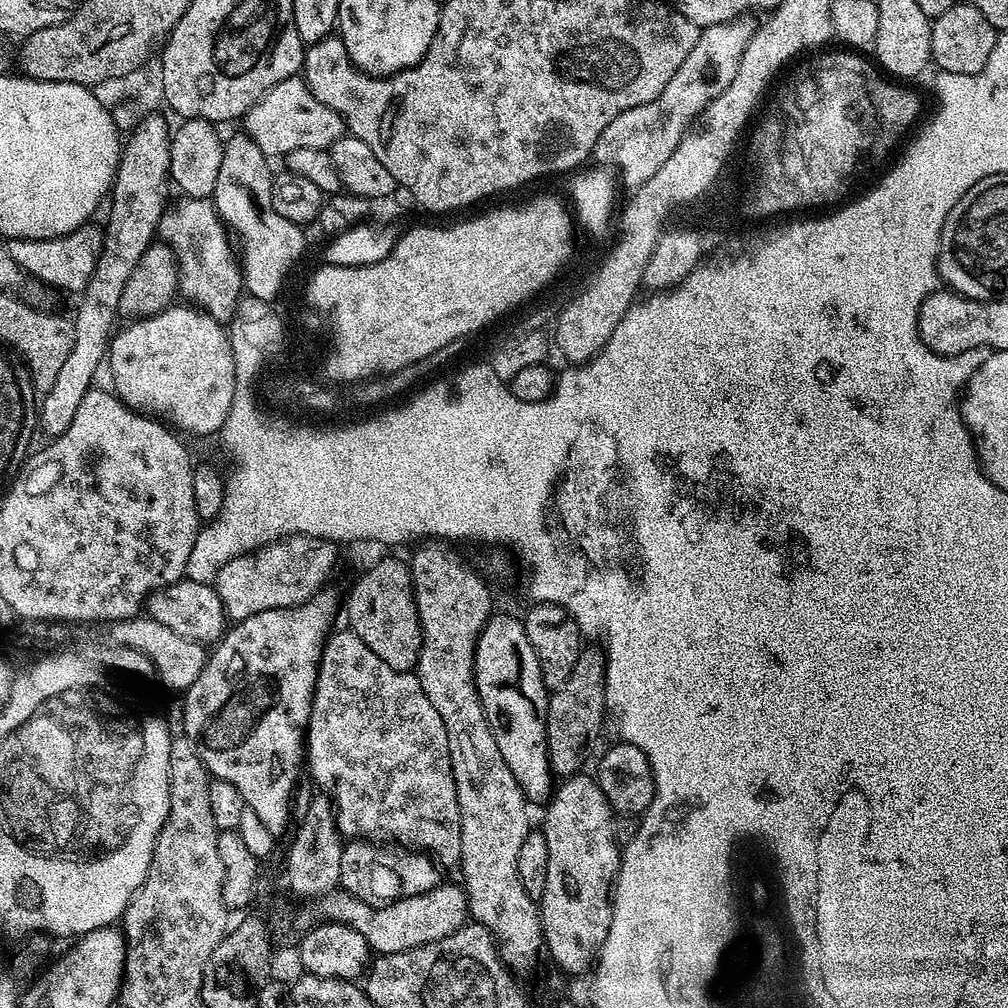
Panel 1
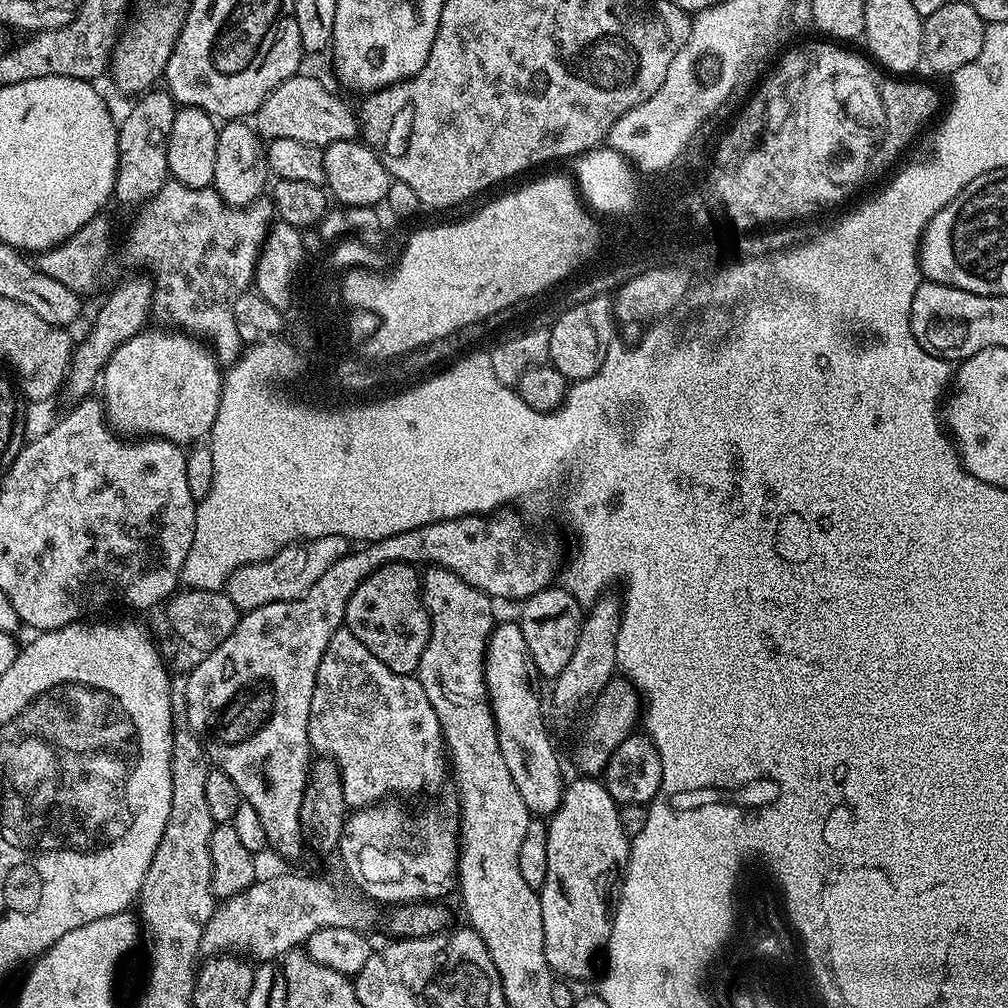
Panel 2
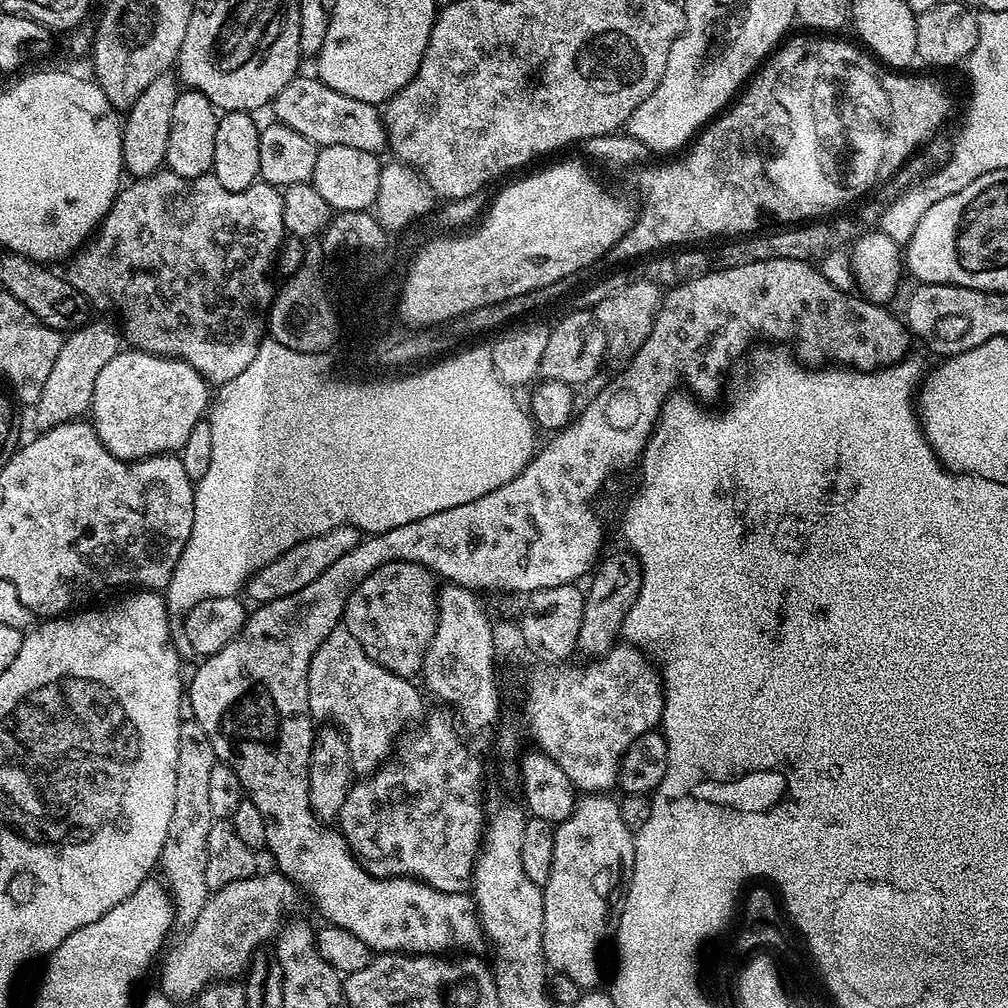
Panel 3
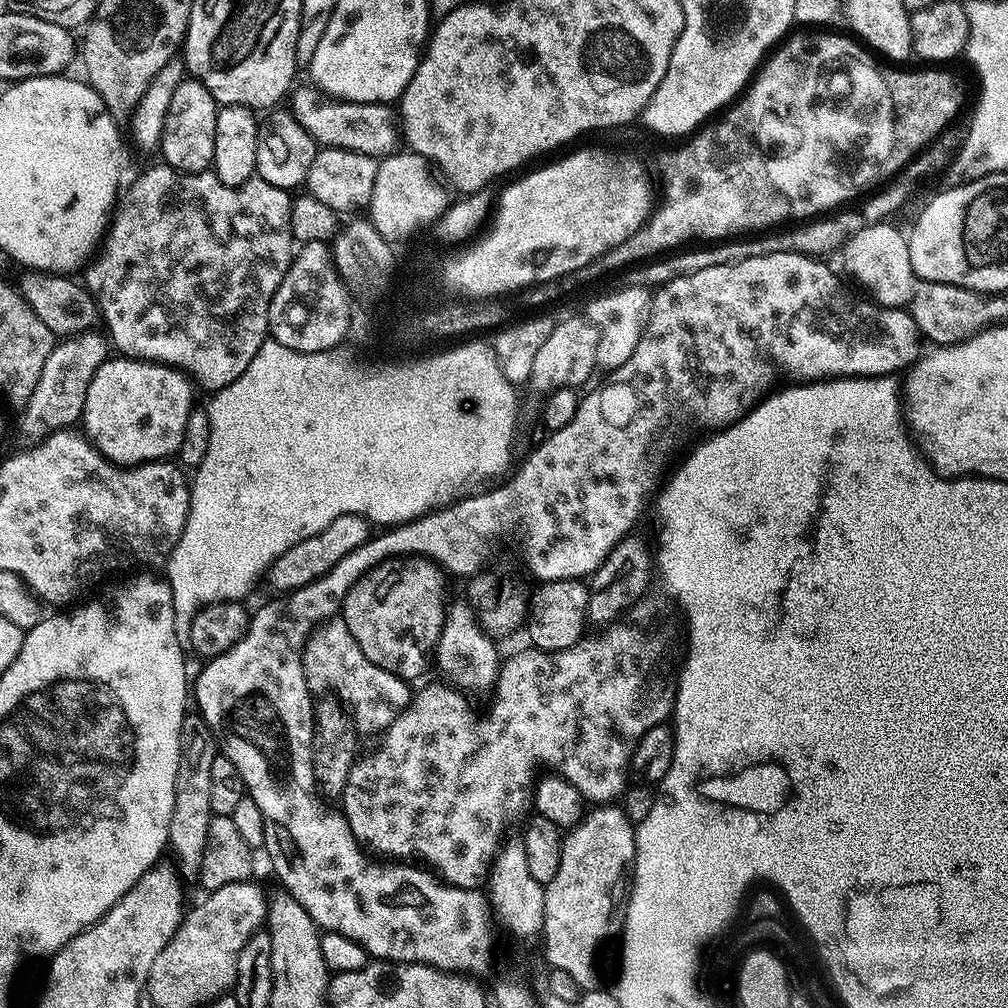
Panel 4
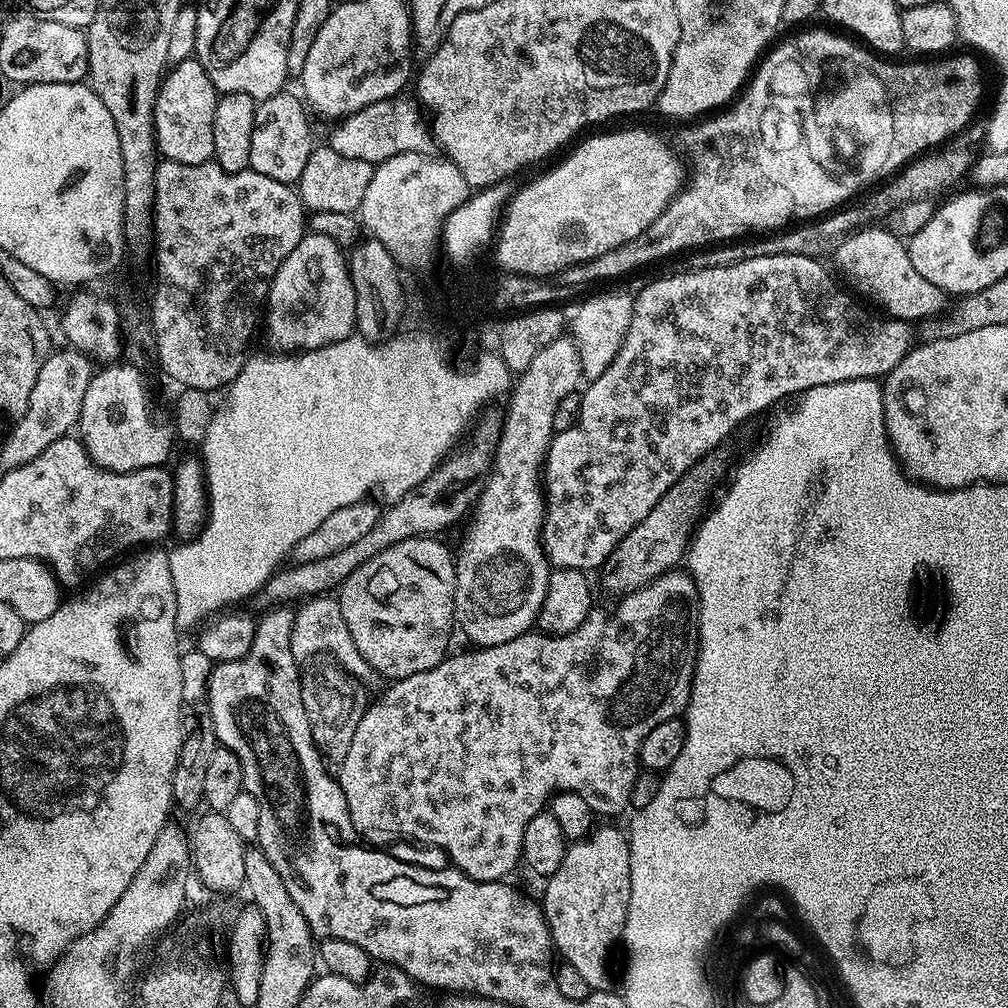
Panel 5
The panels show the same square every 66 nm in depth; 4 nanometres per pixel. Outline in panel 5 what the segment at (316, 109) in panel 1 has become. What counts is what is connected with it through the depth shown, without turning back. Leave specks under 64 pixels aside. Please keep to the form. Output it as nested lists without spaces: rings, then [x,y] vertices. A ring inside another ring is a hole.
[[[408,94],[391,96],[382,102],[374,102],[362,110],[343,117],[331,127],[332,133],[326,140],[327,147],[338,150],[338,154],[346,158],[364,160],[373,166],[403,152],[431,153],[434,148],[432,133],[422,115],[422,109],[419,103]]]

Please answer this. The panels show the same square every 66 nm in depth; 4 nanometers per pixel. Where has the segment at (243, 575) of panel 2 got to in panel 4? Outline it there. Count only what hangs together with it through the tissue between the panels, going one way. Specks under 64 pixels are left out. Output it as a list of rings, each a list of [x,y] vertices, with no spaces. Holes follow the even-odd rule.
[[[347,515],[334,518],[334,522],[330,522],[330,526],[326,526],[326,530],[322,530],[310,538],[302,538],[302,542],[298,542],[298,546],[290,546],[290,550],[286,550],[286,554],[282,554],[282,558],[278,558],[268,569],[266,580],[277,588],[275,590],[277,593],[293,592],[296,588],[301,588],[322,578],[334,565],[342,562],[342,558],[346,558],[346,554],[350,554],[350,550],[358,550],[358,546],[362,546],[362,542],[366,542],[373,532],[373,525],[363,516]]]

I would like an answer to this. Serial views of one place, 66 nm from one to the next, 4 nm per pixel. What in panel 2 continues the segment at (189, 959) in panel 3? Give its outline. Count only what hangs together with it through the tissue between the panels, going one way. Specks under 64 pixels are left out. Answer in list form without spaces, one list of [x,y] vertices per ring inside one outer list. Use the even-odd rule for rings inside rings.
[[[284,872],[281,876],[266,879],[263,877],[242,894],[231,896],[217,905],[203,932],[201,949],[210,956],[231,950],[250,950],[254,957],[266,955],[270,959],[267,961],[272,962],[275,956],[283,958],[299,949],[308,941],[310,934],[323,928],[345,928],[368,934],[376,924],[377,909],[371,903],[360,900],[339,892],[326,880],[299,876],[296,872]]]

